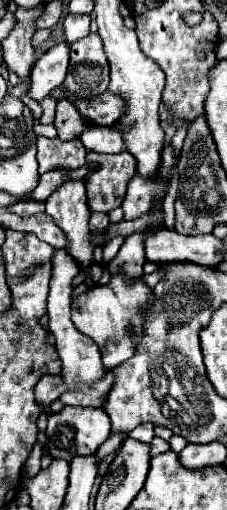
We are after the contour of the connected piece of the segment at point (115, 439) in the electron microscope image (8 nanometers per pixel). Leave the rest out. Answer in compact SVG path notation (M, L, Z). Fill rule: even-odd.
M113 433L113 435L111 435L111 437L109 437L101 447L99 447L99 451L101 451L101 459L103 459L103 457L107 457L109 453L115 453L115 451L121 447L123 439L125 439L125 435L119 439L119 435L115 435L115 433Z

